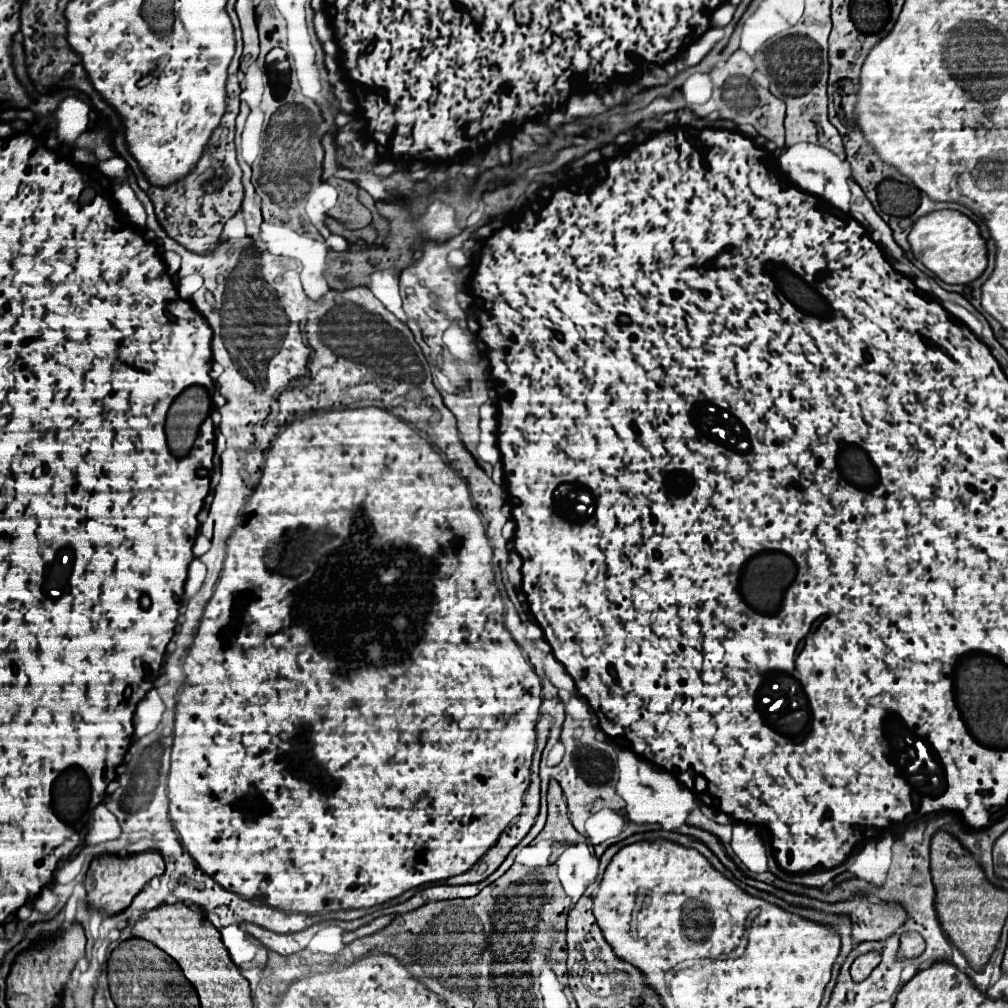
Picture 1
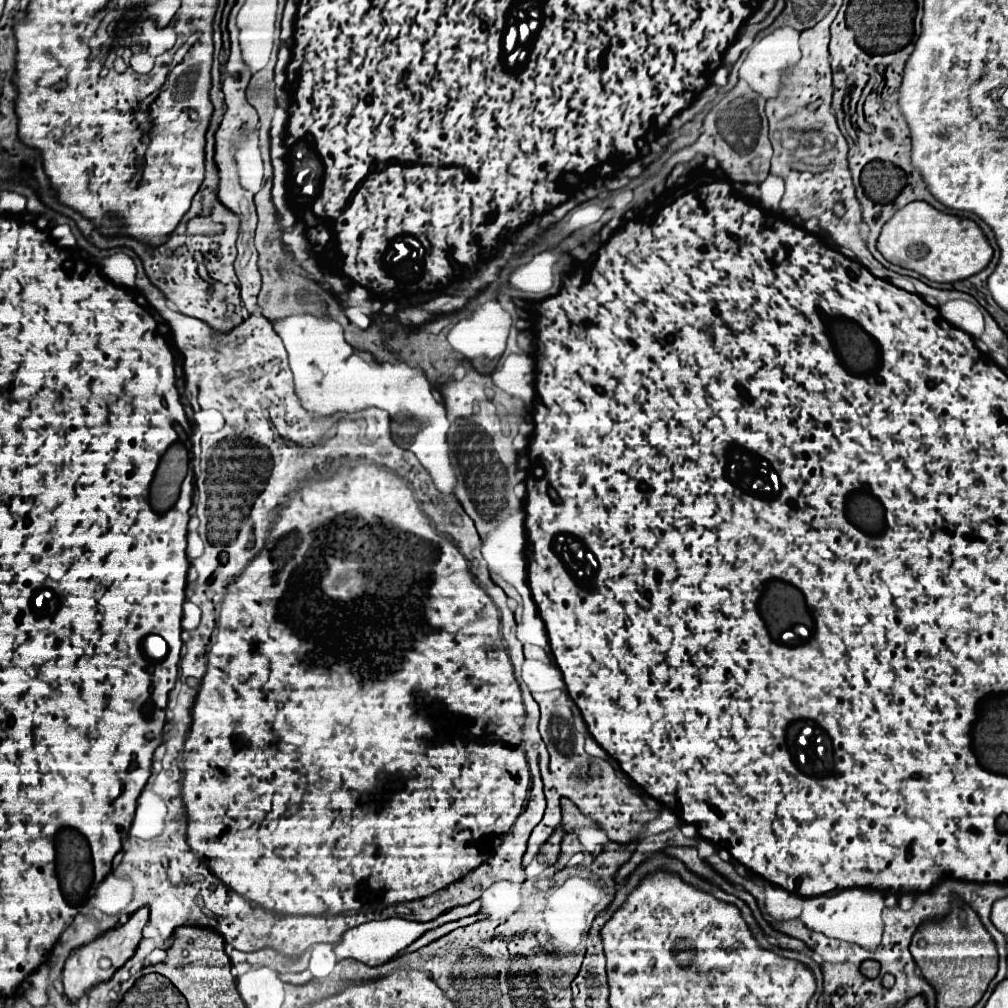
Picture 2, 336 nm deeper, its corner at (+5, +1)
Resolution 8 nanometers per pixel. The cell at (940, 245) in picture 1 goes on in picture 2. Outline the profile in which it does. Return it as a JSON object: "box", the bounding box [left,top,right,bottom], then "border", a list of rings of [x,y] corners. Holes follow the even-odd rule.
{"box":[878,202,992,282],"border":[[[912,202],[898,210],[882,228],[878,238],[882,256],[902,268],[910,268],[934,282],[956,282],[984,270],[992,260],[992,246],[976,222],[954,214],[944,214],[926,202]]]}

